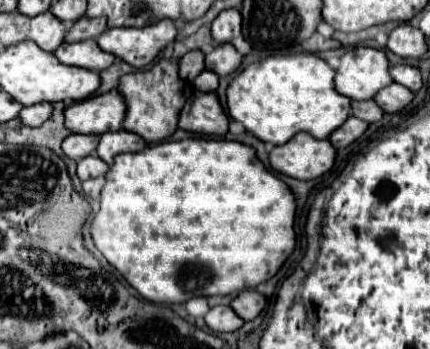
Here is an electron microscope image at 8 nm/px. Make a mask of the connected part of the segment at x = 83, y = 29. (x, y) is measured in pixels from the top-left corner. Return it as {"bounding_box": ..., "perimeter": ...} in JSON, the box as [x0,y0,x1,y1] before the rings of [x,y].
{"bounding_box":[65,18,107,42],"perimeter":[[[79,18],[65,34],[65,42],[81,42],[89,38],[97,38],[103,30],[107,30],[105,18]]]}

